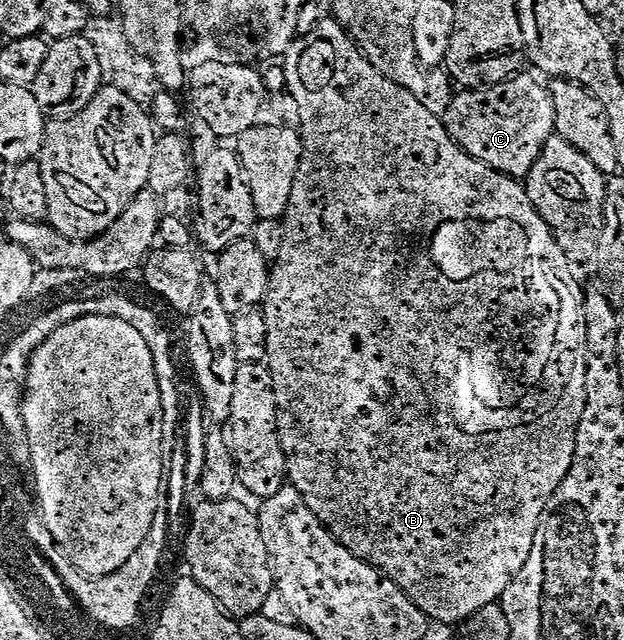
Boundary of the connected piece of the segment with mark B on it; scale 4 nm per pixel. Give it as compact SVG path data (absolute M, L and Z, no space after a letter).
M327 16L309 34L301 33L287 50L283 51L284 82L288 85L288 94L296 105L296 114L300 117L298 129L302 156L298 164L298 172L294 176L294 192L290 192L288 211L282 219L284 223L284 239L282 252L278 252L278 260L271 263L268 271L268 294L265 296L262 309L266 320L266 336L268 337L268 357L266 364L272 369L274 388L276 389L276 407L280 409L280 443L284 454L288 458L287 481L302 492L306 504L324 523L324 527L335 536L343 546L354 556L385 574L432 622L445 624L459 624L465 622L478 608L486 608L486 604L499 602L506 592L506 588L522 572L522 564L530 560L530 548L534 548L534 536L540 523L542 512L554 496L554 492L562 484L566 472L570 472L570 464L574 460L576 447L576 429L578 420L582 416L582 408L586 404L586 368L582 353L582 302L576 298L576 290L568 283L568 274L560 267L561 259L556 257L560 249L552 229L538 216L534 204L530 200L527 189L517 179L506 176L486 164L482 160L474 160L474 156L459 146L446 132L441 115L429 112L419 100L414 100L406 88L394 84L394 80L386 80L374 64L360 50L359 45L353 42L347 30L336 21L335 17Z

